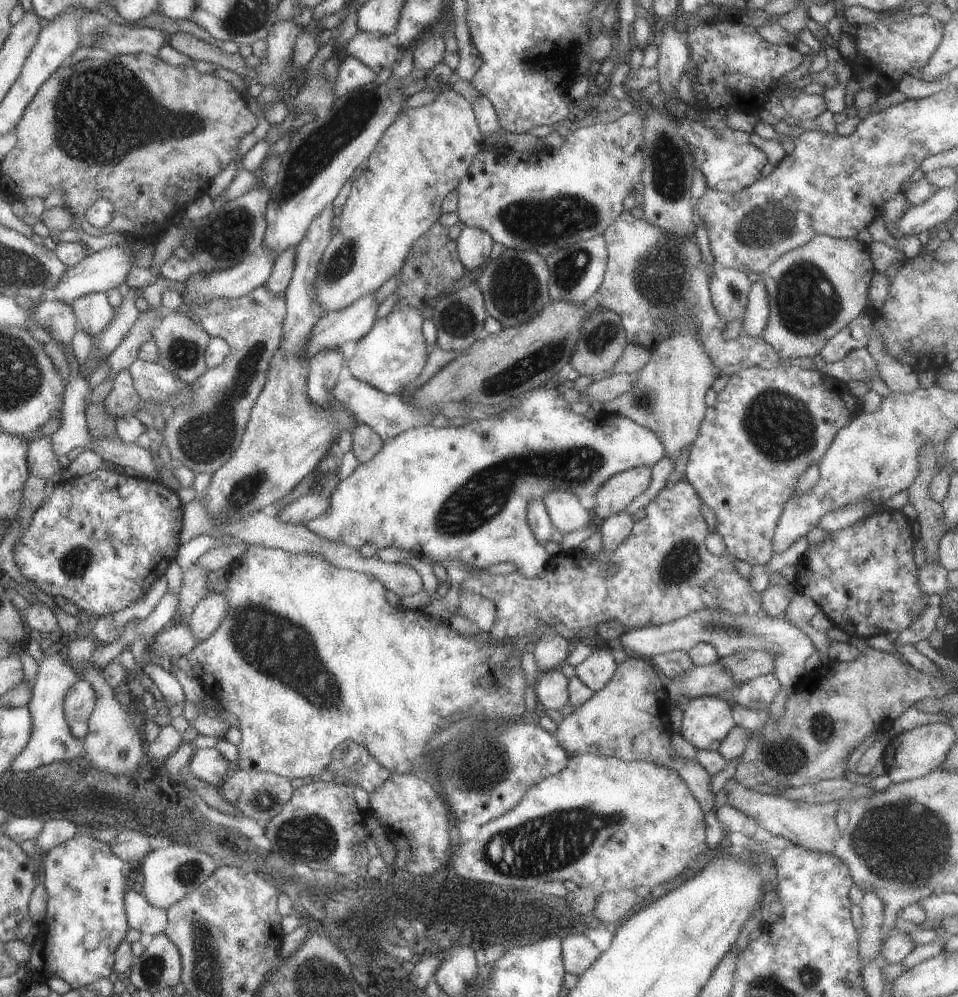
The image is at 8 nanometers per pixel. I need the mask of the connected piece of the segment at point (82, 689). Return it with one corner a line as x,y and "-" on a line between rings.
79,680
77,684
69,686
63,702
65,722
69,724
69,732
73,738
85,740
87,736
87,720
95,708
95,690
87,680

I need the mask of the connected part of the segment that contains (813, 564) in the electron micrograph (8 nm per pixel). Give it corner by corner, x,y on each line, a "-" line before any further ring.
879,510
869,514
847,528
825,532
821,542
813,542
801,554
793,580
793,592
813,600
825,618
851,640
865,642
885,632
907,630
927,608
929,594
919,586
919,568
913,550
913,522
901,510

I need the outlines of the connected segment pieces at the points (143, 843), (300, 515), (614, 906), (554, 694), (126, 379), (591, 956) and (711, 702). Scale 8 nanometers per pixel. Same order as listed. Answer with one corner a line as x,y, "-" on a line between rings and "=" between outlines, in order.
123,830
117,836
117,844
109,846
109,848
119,860
133,864
133,866
139,866
139,862
143,862
143,858
149,852
153,852
155,844
157,844
157,840
147,838
147,834
141,834
137,830
=
319,492
305,494
299,500
293,500
291,506
281,508
281,512
277,514
277,520
287,522
291,526
303,526
303,522
315,520
317,516
325,514
329,504
331,504
331,496
323,496
=
617,888
611,892
597,894
593,916
603,924
617,926
633,912
633,906
637,906
639,900
641,898
635,894
633,888
=
563,666
541,670
535,680
535,698
541,708
559,712
567,704
567,678
561,672
=
127,368
119,370
113,376
113,390
103,400
103,404
105,404
105,412
111,418
129,418
131,416
131,408
137,408
137,406
141,406
147,412
151,412
149,404
139,400
137,394
131,390
131,376
129,376
=
585,934
567,936
563,940
563,968
567,974
575,974
577,978
601,956
601,952
591,944
=
701,696
683,702
683,718
681,718
681,738
691,742
695,750
711,750
717,752
721,740
735,728
733,708
725,696

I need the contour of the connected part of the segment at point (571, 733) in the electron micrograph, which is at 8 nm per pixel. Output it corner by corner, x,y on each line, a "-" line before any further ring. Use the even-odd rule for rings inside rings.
629,656
621,662
611,676
611,680
595,692
585,704
565,716
555,724
553,738
563,748
563,752
571,756
603,756
615,758
625,764
629,762
645,762
657,764
659,768
667,768
683,780
687,790
699,802
703,814
707,810
715,810
713,798
709,794
709,774
695,762
687,758
679,758
671,746
671,722
669,722
669,696
663,688
659,674
651,668
649,660

